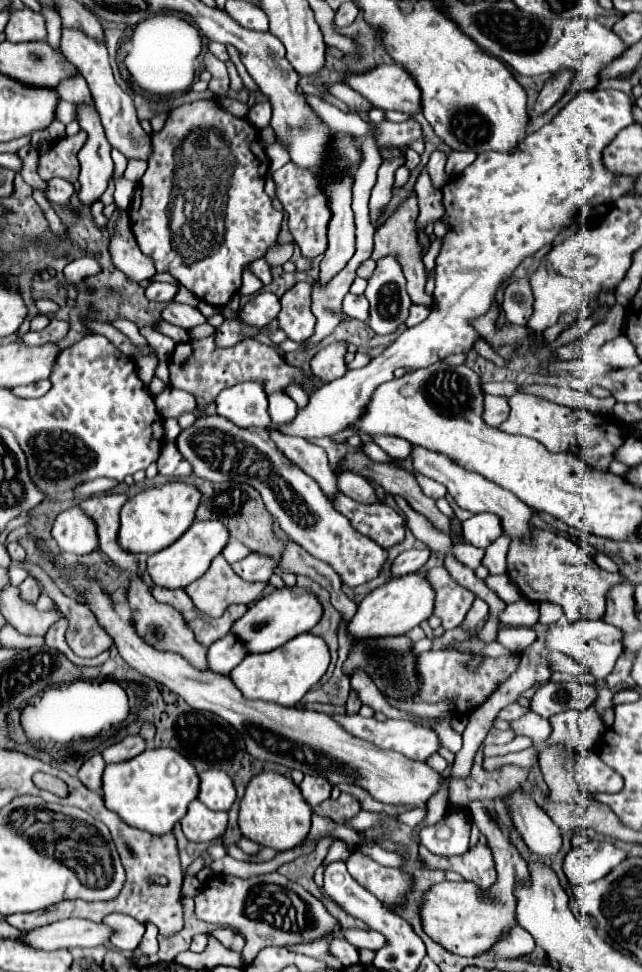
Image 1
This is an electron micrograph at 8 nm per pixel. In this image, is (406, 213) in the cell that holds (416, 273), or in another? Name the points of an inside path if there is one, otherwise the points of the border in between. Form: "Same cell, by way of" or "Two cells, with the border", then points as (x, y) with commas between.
Same cell, by way of (403, 245)

